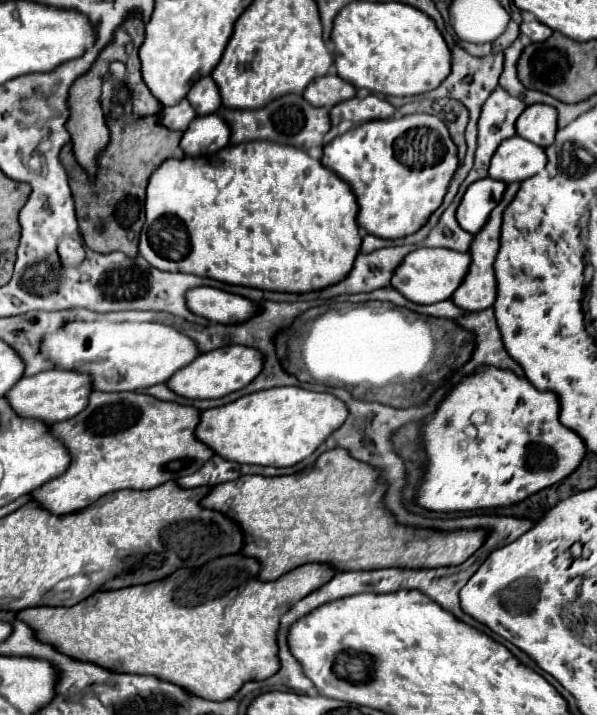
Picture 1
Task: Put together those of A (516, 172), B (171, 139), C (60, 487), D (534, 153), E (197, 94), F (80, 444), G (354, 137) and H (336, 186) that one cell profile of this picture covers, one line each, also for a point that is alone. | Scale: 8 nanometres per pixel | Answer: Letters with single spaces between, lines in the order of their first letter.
A D
B
C F
E
G
H

